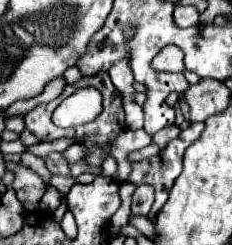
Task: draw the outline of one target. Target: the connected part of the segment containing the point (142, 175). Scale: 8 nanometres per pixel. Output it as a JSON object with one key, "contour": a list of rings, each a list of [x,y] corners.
{"contour":[[[190,123],[174,141],[168,143],[168,149],[160,149],[160,159],[142,159],[132,163],[132,171],[128,175],[128,183],[142,185],[150,183],[156,189],[156,201],[148,213],[148,219],[154,221],[156,213],[162,209],[162,205],[168,199],[168,193],[172,189],[172,183],[182,171],[182,155],[188,145],[192,145],[200,133],[204,131],[204,123]]]}

